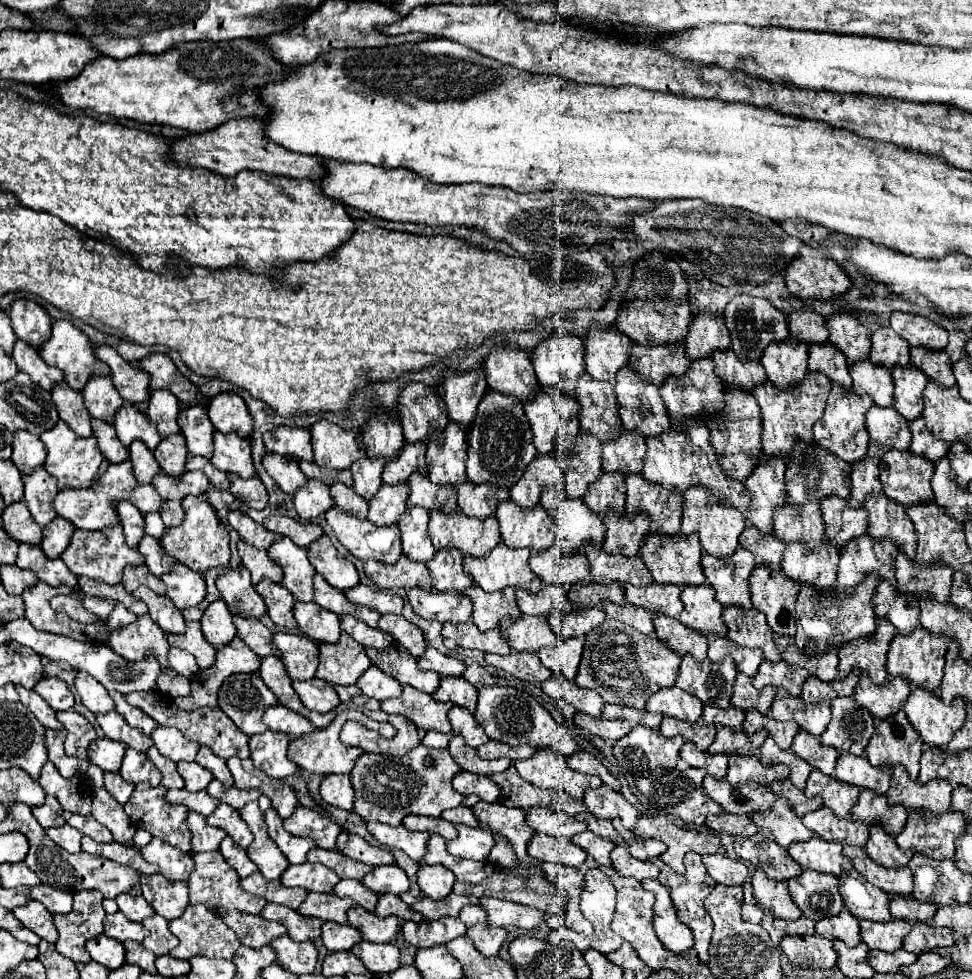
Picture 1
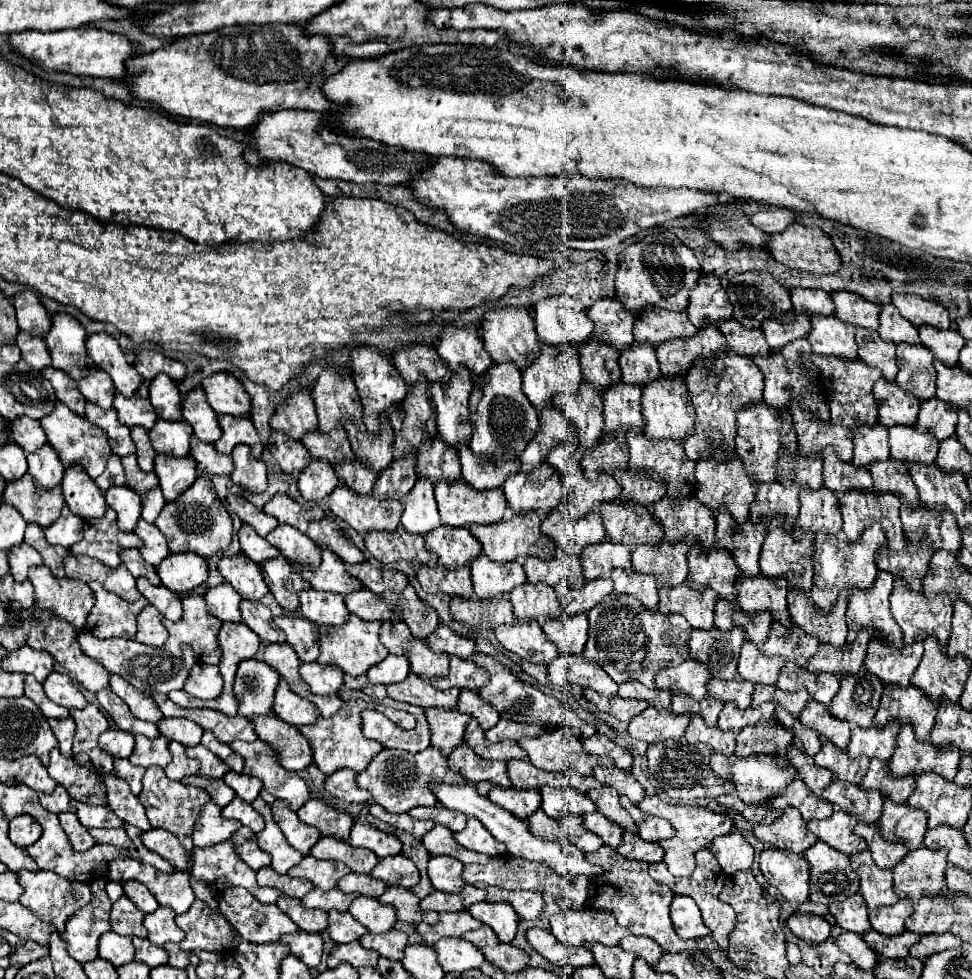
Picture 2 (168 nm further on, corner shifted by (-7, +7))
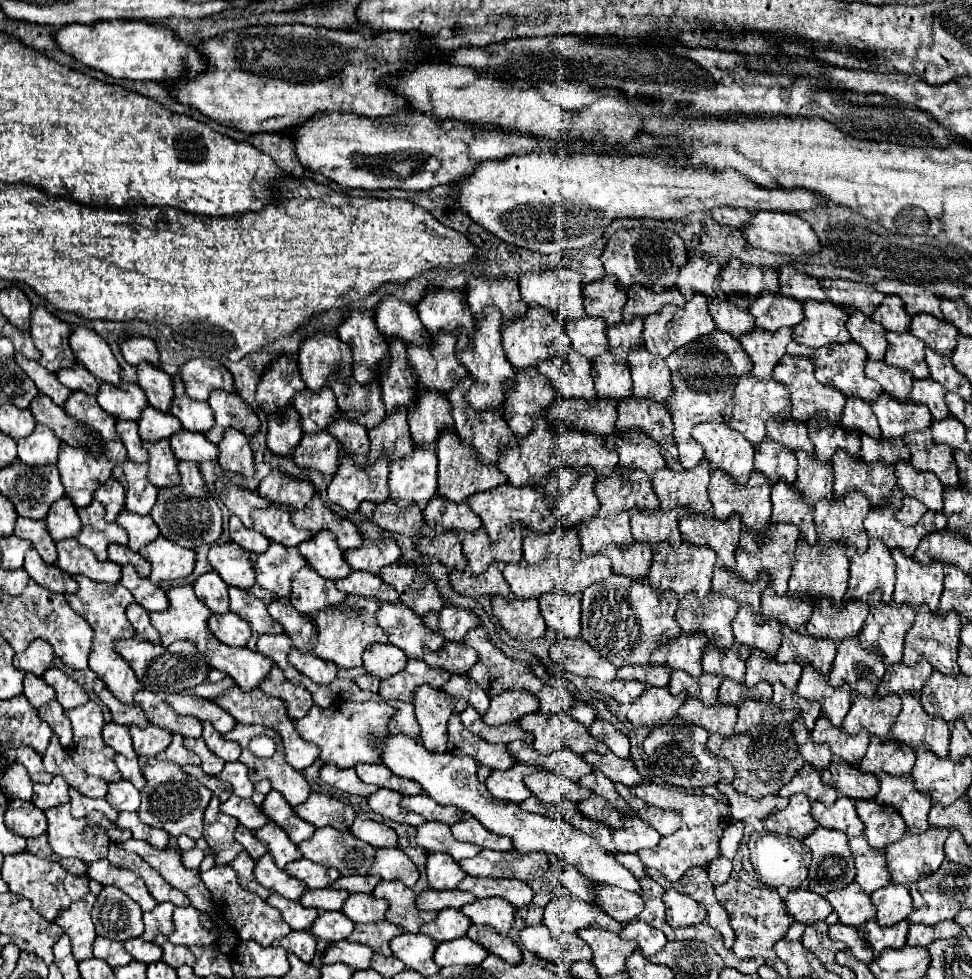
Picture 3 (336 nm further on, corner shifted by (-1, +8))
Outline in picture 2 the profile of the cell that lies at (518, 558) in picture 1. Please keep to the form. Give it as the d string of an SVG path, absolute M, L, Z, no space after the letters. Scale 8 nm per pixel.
M511 509L505 511L505 517L497 523L497 525L471 525L469 531L473 533L473 537L477 541L481 541L483 553L495 561L495 563L509 563L509 561L519 561L525 557L539 557L539 559L553 559L557 553L557 545L553 545L553 541L549 541L549 537L541 535L539 531L539 517L535 513L529 513L527 517L515 517L515 513Z

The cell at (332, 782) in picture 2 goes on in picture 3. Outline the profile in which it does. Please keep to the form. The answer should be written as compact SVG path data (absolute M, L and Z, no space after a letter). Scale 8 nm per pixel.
M325 764L321 768L321 780L335 786L335 788L339 788L339 790L343 790L343 792L357 794L357 796L369 796L369 794L373 794L377 790L375 786L361 782L353 768L341 770L335 764Z

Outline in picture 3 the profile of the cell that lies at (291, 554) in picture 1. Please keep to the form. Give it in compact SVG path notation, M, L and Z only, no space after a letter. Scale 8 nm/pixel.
M271 504L269 508L255 510L251 514L251 518L253 518L253 530L267 536L271 542L279 542L287 548L297 546L303 540L311 538L311 532L307 532L303 528L297 528L291 522L291 514L287 512L285 506Z

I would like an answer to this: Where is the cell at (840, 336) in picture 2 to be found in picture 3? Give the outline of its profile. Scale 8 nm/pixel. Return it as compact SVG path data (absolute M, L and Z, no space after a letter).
M807 300L803 308L805 308L803 322L793 326L795 342L803 346L819 348L837 342L847 342L851 338L845 328L845 322L849 318L845 308L839 308L831 302L817 302L817 300Z

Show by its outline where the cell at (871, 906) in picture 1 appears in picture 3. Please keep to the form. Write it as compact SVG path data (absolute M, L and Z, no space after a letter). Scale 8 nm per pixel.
M863 834L851 836L849 846L855 856L855 868L857 868L855 880L867 894L871 894L873 890L883 888L891 882L891 876L885 866L885 854L881 850L871 848L867 844L867 836L863 836Z

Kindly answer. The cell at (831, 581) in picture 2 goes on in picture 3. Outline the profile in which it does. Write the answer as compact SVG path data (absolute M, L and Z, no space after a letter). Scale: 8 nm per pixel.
M849 490L843 498L819 500L815 504L815 526L819 532L819 542L843 540L855 552L865 552L869 544L867 530L863 528L863 520L871 510L869 500L863 492Z

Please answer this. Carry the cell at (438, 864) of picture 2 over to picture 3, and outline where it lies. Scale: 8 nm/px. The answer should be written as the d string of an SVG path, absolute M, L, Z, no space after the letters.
M439 852L429 854L429 858L427 858L427 878L429 878L431 888L435 888L435 890L455 890L457 884L465 876L467 876L467 872L463 872L451 856L439 854Z

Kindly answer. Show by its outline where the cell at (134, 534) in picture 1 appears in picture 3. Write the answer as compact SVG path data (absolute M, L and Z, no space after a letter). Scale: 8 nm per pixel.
M109 478L105 484L101 484L93 492L93 498L99 500L105 506L105 520L107 522L113 522L115 516L125 508L123 506L123 496L125 496L125 488L115 478Z

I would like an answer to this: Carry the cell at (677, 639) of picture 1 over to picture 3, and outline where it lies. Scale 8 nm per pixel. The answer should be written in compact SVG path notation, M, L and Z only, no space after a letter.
M683 540L679 548L673 548L671 544L663 542L663 544L657 544L653 550L653 564L649 568L649 584L653 588L673 590L679 596L685 596L687 592L697 592L697 596L707 596L711 590L711 576L713 576L715 562L717 562L717 556L707 546L693 546Z

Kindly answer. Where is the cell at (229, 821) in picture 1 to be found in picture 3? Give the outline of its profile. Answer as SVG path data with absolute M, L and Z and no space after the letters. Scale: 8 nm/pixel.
M235 794L227 802L221 804L221 810L229 816L235 816L245 828L249 828L253 832L269 822L269 818L261 812L261 808L255 808L253 800L245 800Z

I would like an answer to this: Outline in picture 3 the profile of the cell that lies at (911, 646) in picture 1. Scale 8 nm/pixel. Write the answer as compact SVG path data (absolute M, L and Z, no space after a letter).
M899 548L891 550L895 560L895 574L897 584L893 592L895 602L909 602L909 604L929 604L933 612L939 610L939 598L943 592L943 564L919 564L917 560L905 556Z

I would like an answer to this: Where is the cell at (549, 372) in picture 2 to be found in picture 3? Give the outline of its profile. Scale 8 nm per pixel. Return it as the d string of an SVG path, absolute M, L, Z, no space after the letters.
M537 304L529 306L525 316L519 316L517 320L507 320L501 334L503 334L505 354L515 370L537 366L539 360L557 356L559 352L565 352L571 346L567 332L563 332L563 326L559 324L559 320L555 316L551 316L551 312L547 308L541 308Z

